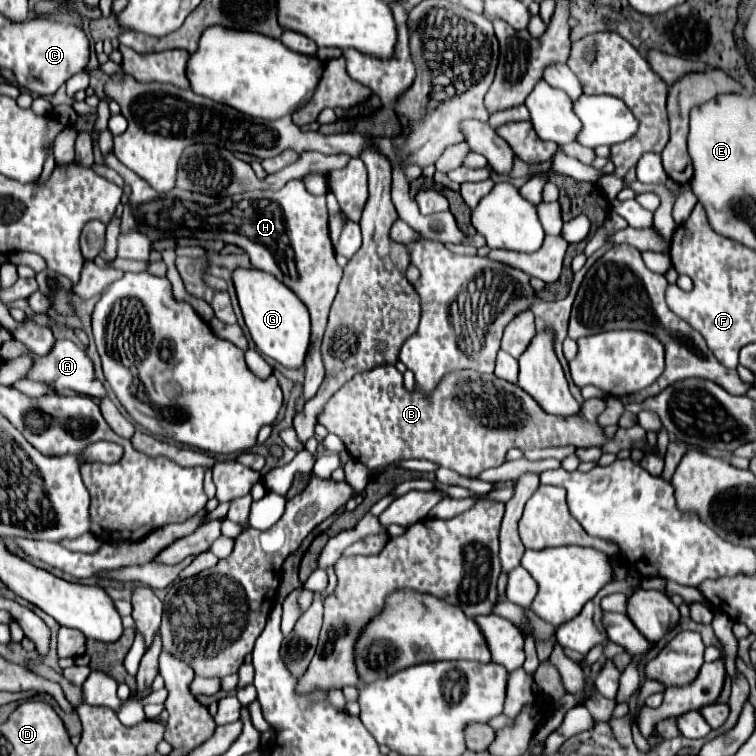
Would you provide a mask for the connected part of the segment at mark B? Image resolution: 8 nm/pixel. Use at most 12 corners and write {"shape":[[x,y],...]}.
{"shape":[[387,364],[319,424],[371,470],[423,458],[477,478],[509,448],[603,446],[603,398],[547,414],[517,384]]}

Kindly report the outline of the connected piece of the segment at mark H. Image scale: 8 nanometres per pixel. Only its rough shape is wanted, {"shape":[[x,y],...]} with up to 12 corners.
{"shape":[[301,180],[211,198],[131,188],[121,232],[221,240],[311,314],[301,412],[325,370],[319,342],[341,282],[325,196]]}

